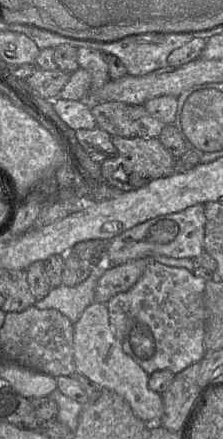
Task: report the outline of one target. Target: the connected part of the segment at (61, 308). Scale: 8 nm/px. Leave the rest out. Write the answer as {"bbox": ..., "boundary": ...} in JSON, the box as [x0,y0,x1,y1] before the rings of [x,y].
{"bbox":[34,242,111,325],"boundary":[[[106,242],[106,261],[100,266],[96,266],[93,272],[91,273],[91,275],[85,281],[83,281],[82,283],[74,287],[68,287],[62,284],[56,288],[52,288],[48,293],[48,295],[42,300],[36,301],[34,306],[36,306],[39,309],[55,309],[60,313],[62,313],[63,315],[65,315],[70,320],[70,322],[74,325],[79,320],[84,310],[94,302],[94,294],[95,294],[97,282],[100,276],[102,275],[102,273],[110,267],[111,266],[107,265],[107,242]]]}

